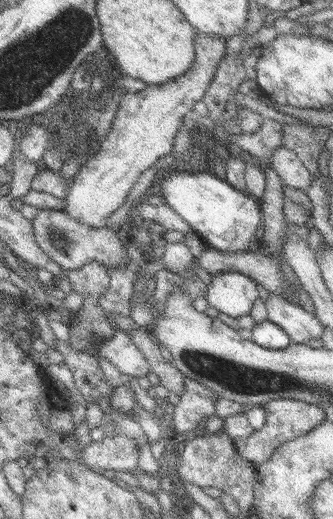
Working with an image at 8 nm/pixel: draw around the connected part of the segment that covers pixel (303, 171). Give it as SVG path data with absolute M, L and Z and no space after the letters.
M283 145L273 152L269 166L276 171L285 186L299 191L306 192L316 177L302 164L297 155L293 154L293 151L283 148Z

